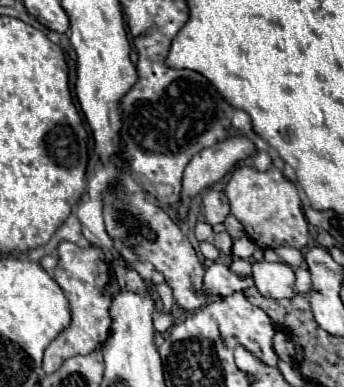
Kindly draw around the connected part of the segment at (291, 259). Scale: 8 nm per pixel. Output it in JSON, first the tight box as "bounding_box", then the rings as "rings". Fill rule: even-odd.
{"bounding_box":[277,248,303,266],"rings":[[[279,248],[277,252],[279,252],[281,260],[285,260],[289,266],[299,266],[301,260],[303,260],[303,254],[297,252],[297,250],[293,250],[293,248]],[[297,254],[299,254],[299,260],[297,260]]]}

